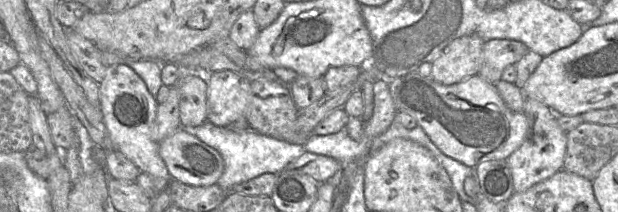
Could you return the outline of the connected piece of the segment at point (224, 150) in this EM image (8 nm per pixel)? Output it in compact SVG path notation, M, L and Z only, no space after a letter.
M206 121L203 124L187 128L188 132L199 140L217 150L224 161L224 171L217 184L229 193L237 184L249 181L265 173L278 174L287 165L305 153L304 145L292 144L261 135L255 131L234 131L219 127Z

